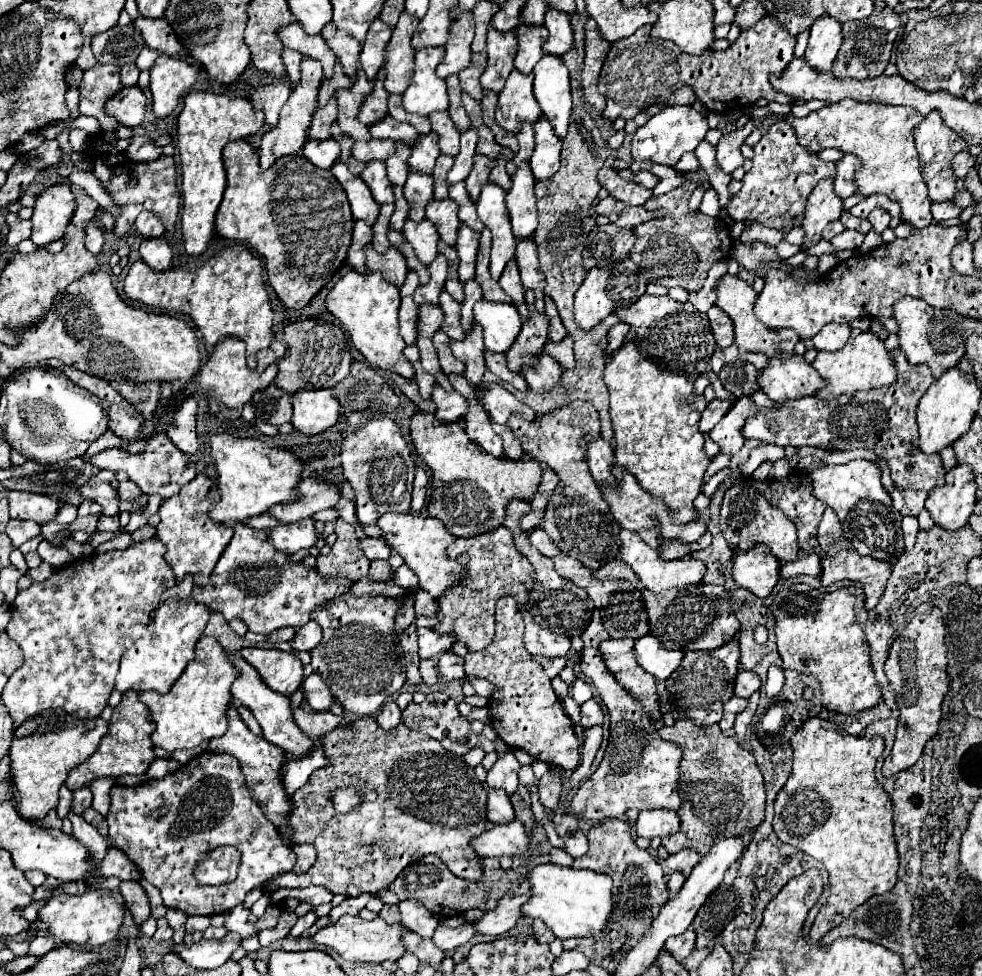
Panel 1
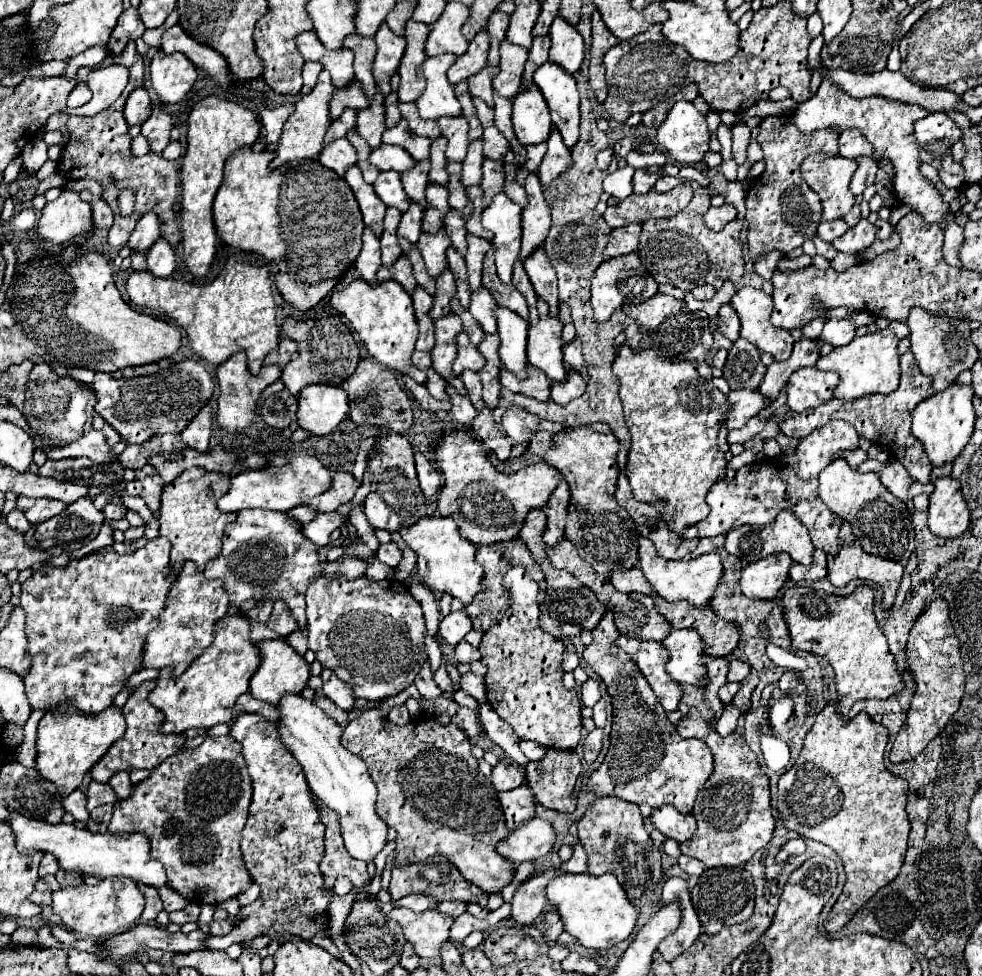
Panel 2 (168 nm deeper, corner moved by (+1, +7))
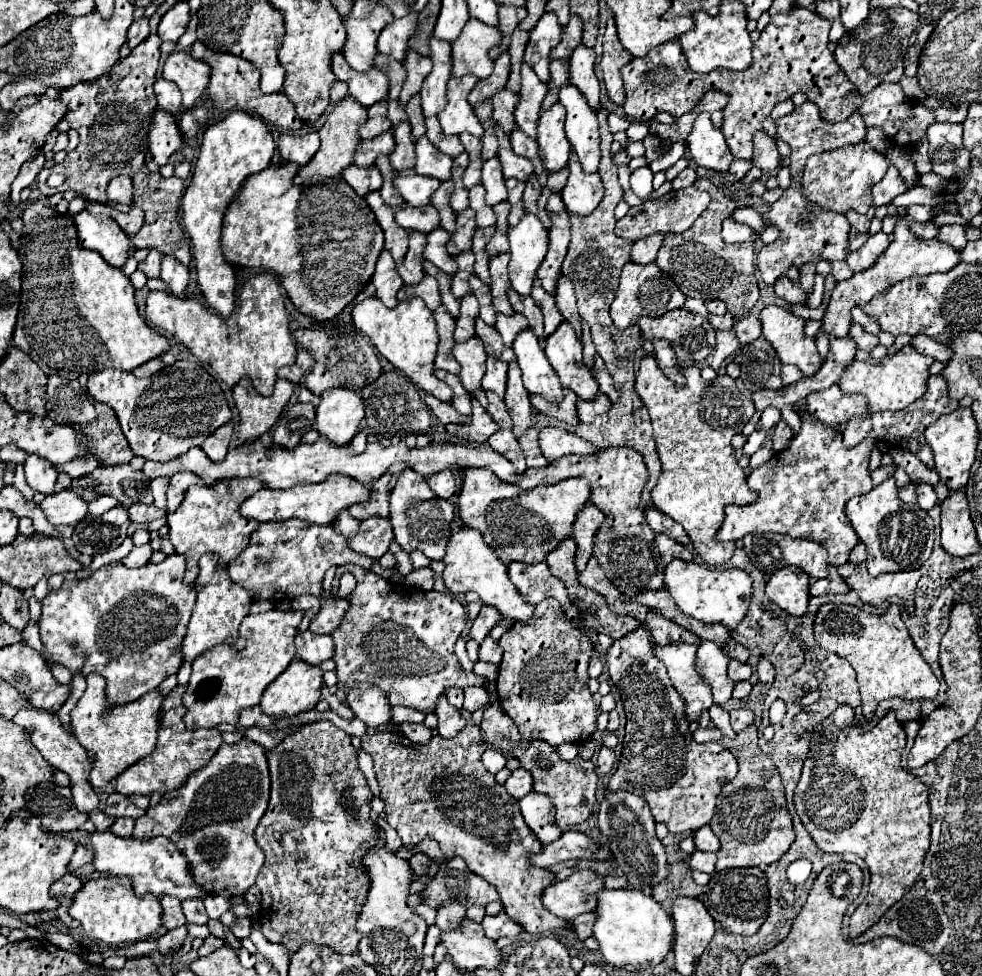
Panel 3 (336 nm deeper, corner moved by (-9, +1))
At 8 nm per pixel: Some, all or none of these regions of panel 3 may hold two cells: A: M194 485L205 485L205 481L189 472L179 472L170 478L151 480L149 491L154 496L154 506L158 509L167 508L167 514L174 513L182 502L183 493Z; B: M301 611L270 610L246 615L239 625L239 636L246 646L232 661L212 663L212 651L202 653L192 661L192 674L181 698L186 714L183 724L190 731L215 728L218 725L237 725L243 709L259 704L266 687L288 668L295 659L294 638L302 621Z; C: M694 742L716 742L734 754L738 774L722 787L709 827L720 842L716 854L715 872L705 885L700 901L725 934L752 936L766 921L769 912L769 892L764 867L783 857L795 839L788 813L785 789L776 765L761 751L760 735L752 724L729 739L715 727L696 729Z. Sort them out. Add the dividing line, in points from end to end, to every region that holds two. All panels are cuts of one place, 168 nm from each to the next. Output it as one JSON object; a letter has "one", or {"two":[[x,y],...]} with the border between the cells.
{"A":{"two":[[169,478],[166,490],[166,507]]},"B":"one","C":{"two":[[763,867],[760,865],[741,866],[715,872]]}}

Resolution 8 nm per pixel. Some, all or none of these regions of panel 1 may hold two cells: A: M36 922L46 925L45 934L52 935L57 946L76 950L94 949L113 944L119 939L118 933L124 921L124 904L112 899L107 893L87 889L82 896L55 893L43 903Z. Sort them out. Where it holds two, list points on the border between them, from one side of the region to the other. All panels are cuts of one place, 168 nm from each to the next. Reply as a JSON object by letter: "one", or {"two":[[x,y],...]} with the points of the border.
{"A":"one"}

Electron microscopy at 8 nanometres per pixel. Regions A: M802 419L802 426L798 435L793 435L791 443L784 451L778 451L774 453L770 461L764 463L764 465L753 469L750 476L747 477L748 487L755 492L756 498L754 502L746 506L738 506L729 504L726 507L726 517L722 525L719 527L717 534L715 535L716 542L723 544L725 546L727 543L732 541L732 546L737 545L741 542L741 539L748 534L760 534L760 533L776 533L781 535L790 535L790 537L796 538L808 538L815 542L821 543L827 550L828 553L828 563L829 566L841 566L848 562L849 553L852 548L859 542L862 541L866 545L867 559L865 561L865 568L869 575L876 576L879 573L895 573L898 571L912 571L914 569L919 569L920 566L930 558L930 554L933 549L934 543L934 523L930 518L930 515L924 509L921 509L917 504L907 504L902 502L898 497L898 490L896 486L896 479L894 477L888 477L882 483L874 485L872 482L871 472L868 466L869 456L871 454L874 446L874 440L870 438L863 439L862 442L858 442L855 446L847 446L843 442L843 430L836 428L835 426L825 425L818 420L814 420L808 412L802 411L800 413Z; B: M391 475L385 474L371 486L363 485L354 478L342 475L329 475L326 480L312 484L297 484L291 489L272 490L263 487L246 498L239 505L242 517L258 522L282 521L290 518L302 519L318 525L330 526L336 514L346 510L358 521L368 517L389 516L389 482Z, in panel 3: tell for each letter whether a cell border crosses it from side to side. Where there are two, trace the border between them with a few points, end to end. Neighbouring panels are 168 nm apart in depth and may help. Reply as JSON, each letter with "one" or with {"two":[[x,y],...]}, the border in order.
{"A":{"two":[[875,485],[867,492],[853,495],[844,504],[844,514],[859,540]]},"B":{"two":[[370,487],[368,497],[364,501],[354,503],[344,509]]}}

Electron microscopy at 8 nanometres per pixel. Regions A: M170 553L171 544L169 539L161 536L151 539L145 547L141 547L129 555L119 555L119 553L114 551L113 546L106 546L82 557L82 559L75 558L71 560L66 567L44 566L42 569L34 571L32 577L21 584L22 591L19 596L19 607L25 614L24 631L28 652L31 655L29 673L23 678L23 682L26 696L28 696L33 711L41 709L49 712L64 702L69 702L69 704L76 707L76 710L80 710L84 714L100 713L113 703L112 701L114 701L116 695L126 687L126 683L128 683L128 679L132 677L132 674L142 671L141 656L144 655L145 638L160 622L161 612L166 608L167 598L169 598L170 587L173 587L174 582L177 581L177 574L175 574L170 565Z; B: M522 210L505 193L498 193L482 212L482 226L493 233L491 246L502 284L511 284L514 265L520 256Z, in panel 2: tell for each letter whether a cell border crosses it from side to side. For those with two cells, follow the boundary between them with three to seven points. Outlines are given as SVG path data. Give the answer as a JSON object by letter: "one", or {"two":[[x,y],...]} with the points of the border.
{"A":"one","B":"one"}

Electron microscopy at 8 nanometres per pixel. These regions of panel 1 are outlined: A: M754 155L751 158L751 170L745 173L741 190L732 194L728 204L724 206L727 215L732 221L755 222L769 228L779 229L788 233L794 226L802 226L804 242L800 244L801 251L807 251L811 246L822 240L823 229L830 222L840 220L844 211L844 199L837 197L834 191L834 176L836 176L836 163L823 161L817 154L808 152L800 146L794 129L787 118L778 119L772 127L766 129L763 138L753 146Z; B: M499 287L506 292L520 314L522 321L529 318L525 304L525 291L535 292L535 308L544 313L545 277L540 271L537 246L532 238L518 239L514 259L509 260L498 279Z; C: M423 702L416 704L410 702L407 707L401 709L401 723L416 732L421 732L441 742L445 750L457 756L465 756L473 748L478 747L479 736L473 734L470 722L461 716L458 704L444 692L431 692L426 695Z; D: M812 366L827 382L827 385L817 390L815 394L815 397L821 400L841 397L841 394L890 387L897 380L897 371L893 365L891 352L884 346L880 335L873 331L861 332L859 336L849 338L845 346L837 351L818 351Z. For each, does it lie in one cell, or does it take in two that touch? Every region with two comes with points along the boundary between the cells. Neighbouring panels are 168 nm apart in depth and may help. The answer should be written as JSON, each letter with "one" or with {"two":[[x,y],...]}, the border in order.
{"A":{"two":[[833,179],[821,179],[810,192],[806,200],[802,225]]},"B":{"two":[[514,259],[521,283],[525,289]]},"C":"one","D":"one"}

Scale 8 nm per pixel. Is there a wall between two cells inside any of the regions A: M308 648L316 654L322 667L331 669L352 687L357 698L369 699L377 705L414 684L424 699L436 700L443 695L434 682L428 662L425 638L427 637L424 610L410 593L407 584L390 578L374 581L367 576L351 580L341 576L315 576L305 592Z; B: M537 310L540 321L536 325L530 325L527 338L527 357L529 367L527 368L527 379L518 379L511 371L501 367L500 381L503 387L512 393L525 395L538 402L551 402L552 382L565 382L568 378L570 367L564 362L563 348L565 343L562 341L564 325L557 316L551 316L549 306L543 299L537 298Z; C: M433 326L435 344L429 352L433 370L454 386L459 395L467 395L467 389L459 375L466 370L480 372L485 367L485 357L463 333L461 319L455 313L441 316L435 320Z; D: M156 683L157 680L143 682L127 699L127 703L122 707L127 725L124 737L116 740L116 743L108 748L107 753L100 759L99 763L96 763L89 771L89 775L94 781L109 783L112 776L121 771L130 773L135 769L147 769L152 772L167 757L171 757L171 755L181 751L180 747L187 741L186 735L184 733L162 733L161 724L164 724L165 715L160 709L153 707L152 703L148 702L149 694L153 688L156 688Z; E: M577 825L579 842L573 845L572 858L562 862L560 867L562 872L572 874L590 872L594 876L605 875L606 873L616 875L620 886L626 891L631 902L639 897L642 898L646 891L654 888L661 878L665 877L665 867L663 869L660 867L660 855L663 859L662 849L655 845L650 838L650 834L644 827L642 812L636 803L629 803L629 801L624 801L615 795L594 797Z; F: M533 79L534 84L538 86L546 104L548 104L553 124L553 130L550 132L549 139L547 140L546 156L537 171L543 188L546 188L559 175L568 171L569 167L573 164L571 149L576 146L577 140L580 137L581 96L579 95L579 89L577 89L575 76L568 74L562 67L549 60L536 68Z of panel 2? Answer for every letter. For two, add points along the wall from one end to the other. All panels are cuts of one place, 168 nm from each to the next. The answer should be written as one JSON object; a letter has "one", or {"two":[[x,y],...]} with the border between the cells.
{"A":{"two":[[427,661],[417,669],[413,683]]},"B":{"two":[[529,365],[532,364],[539,368],[553,381]]},"C":{"two":[[462,332],[456,336],[456,354],[451,367],[452,373],[458,377]]},"D":"one","E":{"two":[[580,841],[586,853],[589,871]]},"F":{"two":[[553,128],[560,133],[563,143],[570,150]]}}

